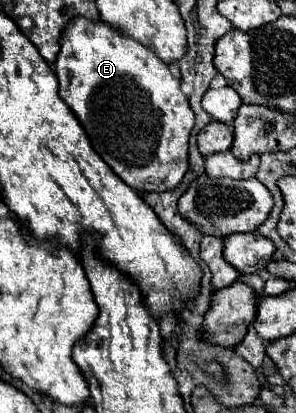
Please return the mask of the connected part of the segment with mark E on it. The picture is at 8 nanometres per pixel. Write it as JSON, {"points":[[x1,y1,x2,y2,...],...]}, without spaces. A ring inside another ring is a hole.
{"points":[[79,16,73,18,61,34,55,74,59,78,59,96,85,128,95,152,127,186,139,192,165,192,181,182,189,168,187,142,195,116,187,96,181,92,181,82,171,74,169,66,151,52,151,48,139,44,115,26,107,26,103,20,93,22]]}

